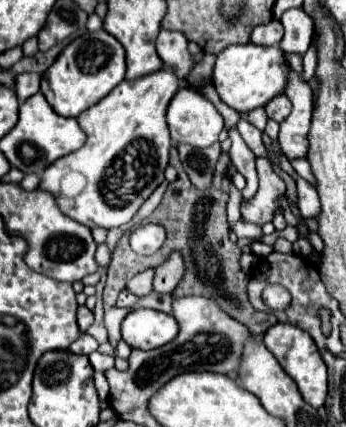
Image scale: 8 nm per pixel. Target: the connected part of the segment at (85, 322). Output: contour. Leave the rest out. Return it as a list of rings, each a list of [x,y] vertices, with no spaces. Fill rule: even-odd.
[[[79,306],[79,310],[77,310],[77,324],[79,324],[81,332],[85,332],[93,324],[93,312],[87,306]]]

